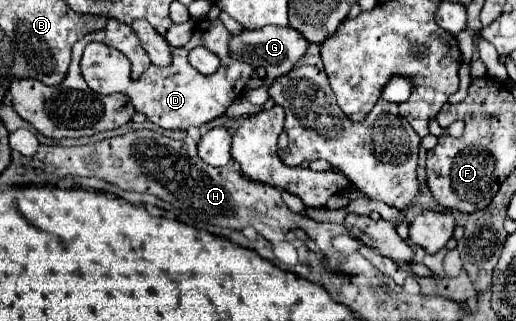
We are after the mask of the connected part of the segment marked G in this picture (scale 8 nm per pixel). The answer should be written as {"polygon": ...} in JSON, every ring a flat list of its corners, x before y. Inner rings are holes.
{"polygon":[[267,25,261,29,241,29,239,35,231,35,229,39,229,55,249,63,251,67,263,67,267,71,267,79,273,81,285,73,289,73,295,63,305,55,307,43,299,31,293,31,293,27,275,27]]}

